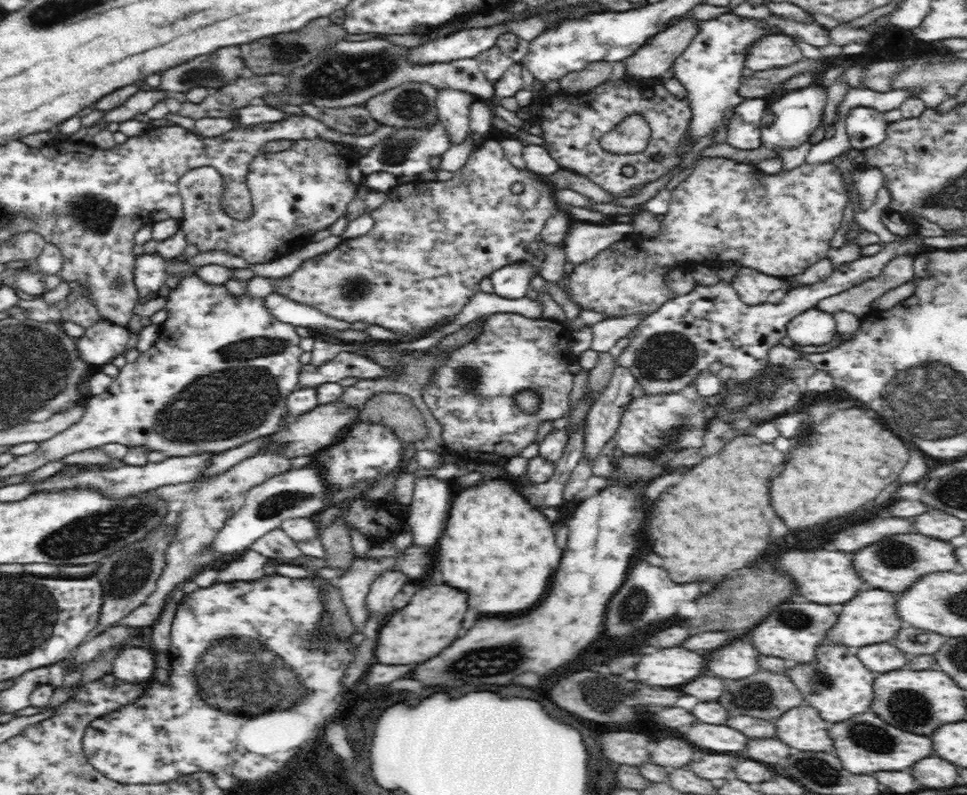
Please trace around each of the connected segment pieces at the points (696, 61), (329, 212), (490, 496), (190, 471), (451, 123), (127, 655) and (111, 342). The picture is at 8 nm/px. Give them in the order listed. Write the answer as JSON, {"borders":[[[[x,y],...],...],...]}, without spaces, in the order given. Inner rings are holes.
{"borders":[[[[721,14],[712,20],[699,20],[697,30],[690,46],[679,55],[674,62],[674,79],[687,90],[692,110],[691,119],[687,126],[686,138],[698,142],[700,138],[716,132],[724,124],[726,110],[734,109],[746,99],[738,94],[738,78],[746,68],[747,53],[759,40],[770,34],[794,36],[804,40],[810,46],[832,46],[828,29],[819,23],[798,21],[786,15],[770,16],[768,20],[740,18],[736,14]]],[[[294,140],[290,149],[279,152],[258,154],[257,161],[251,163],[246,178],[247,190],[251,196],[251,214],[248,218],[230,217],[222,210],[222,194],[226,183],[223,175],[214,168],[202,166],[190,170],[179,182],[182,198],[180,229],[185,233],[188,244],[195,244],[199,252],[225,250],[234,256],[241,256],[250,264],[270,262],[298,250],[311,242],[314,233],[332,227],[343,216],[349,202],[364,182],[364,174],[359,168],[359,159],[351,147],[326,140]]],[[[484,480],[454,498],[448,526],[438,542],[438,564],[444,582],[468,594],[468,610],[474,618],[522,614],[546,596],[562,550],[554,544],[552,524],[532,510],[506,480]]],[[[206,451],[204,453],[198,453],[197,455],[167,456],[166,460],[163,460],[162,462],[149,462],[144,466],[130,466],[124,464],[124,466],[120,466],[120,468],[112,468],[112,470],[97,470],[97,468],[84,468],[84,470],[81,470],[80,468],[78,472],[68,472],[68,474],[61,474],[61,471],[59,471],[50,476],[50,478],[46,478],[37,483],[32,492],[90,486],[90,489],[96,489],[98,490],[98,493],[106,494],[106,497],[137,497],[142,491],[152,490],[154,487],[196,481],[196,478],[201,478],[202,474],[209,469],[213,457],[214,453]]],[[[443,88],[438,91],[436,107],[438,121],[444,124],[450,143],[461,143],[469,132],[469,117],[471,107],[479,100],[473,94],[452,88]]],[[[130,647],[114,658],[111,673],[127,684],[146,684],[154,679],[155,655],[143,647]]],[[[103,320],[89,326],[85,330],[84,335],[77,339],[78,352],[80,352],[82,359],[88,364],[102,367],[110,363],[111,360],[119,354],[125,354],[129,336],[130,331],[128,330],[128,326],[120,326]]]]}

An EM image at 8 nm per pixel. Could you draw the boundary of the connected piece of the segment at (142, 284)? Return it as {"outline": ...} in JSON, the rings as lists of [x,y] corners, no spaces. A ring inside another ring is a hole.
{"outline":[[[157,252],[152,254],[144,253],[135,257],[133,270],[134,284],[139,292],[139,298],[157,294],[159,288],[165,283],[168,277],[166,259]]]}

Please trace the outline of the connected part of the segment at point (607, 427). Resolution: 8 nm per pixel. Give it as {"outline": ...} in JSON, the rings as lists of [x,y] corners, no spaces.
{"outline":[[[618,365],[610,382],[606,384],[606,389],[598,394],[583,426],[583,456],[590,463],[602,455],[600,449],[615,436],[622,413],[634,400],[632,390],[636,385],[636,379],[630,369]]]}

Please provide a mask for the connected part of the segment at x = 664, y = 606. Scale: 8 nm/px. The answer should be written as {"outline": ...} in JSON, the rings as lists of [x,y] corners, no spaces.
{"outline":[[[640,562],[634,568],[630,568],[630,574],[624,584],[610,598],[610,604],[606,610],[606,634],[610,638],[632,638],[636,634],[638,636],[646,634],[650,630],[650,626],[656,626],[658,622],[676,616],[678,606],[682,602],[694,600],[700,594],[702,594],[700,586],[678,586],[678,584],[670,582],[664,568],[656,568],[646,562]]]}

